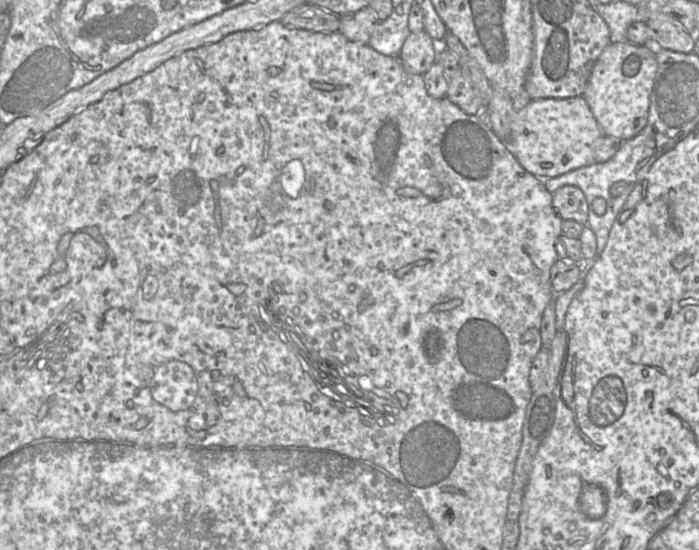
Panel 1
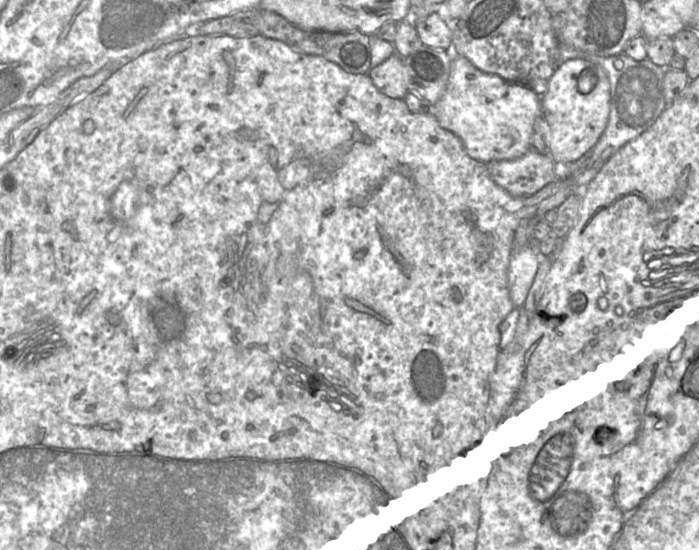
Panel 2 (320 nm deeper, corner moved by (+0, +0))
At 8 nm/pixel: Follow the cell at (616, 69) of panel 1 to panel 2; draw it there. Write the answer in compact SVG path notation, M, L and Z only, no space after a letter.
M582 58L571 59L562 63L552 75L547 91L541 96L541 117L544 119L543 138L548 149L548 155L558 166L573 164L598 142L609 120L610 88L610 81L605 70Z

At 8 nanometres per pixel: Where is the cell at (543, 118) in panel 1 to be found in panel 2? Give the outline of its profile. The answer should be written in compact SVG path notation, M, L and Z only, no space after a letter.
M454 55L446 91L433 105L432 114L443 128L460 138L466 152L473 159L484 164L494 160L513 160L531 150L534 124L542 116L541 96L526 86L485 73L465 57Z

